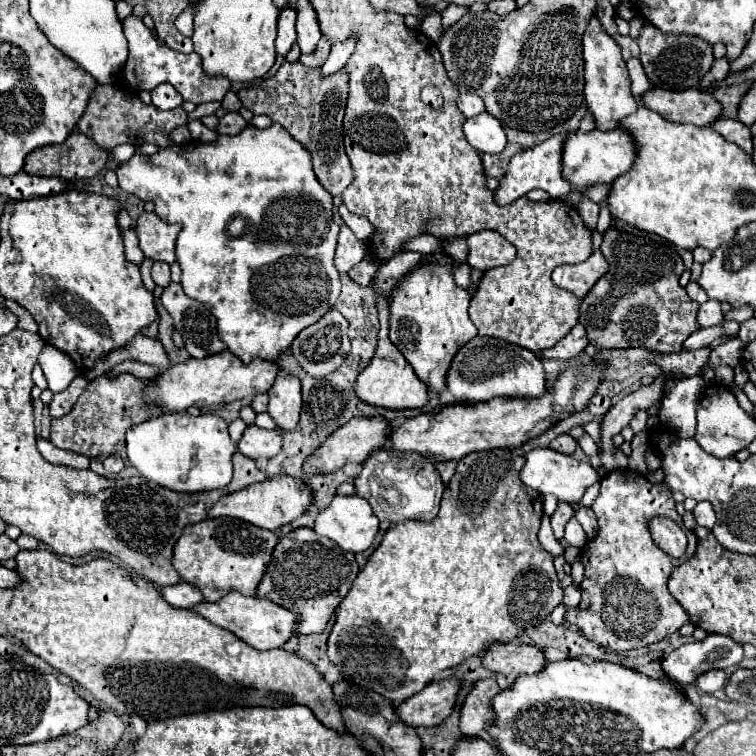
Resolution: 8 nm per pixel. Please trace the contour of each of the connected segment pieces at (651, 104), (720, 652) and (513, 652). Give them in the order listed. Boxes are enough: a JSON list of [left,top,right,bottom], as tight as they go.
[[639,88,721,126],[661,634,743,684],[481,642,545,680]]

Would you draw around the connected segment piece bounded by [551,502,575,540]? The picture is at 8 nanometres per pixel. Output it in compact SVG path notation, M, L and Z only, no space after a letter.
M559 502L555 514L551 516L551 526L553 526L553 532L555 532L555 538L557 540L563 540L563 532L565 532L565 524L569 522L569 518L573 516L573 508L567 504L567 502Z

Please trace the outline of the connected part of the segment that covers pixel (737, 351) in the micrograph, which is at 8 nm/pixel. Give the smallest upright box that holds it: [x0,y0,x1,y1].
[708,338,744,368]

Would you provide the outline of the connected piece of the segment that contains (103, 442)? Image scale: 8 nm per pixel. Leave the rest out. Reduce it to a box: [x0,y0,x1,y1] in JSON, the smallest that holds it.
[51,374,163,458]

